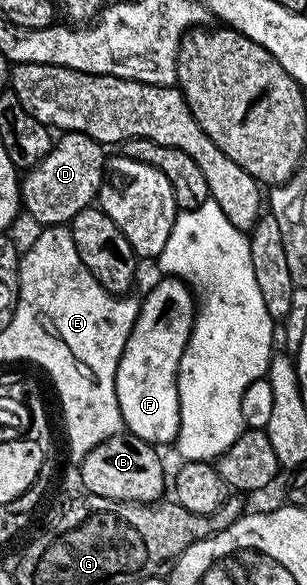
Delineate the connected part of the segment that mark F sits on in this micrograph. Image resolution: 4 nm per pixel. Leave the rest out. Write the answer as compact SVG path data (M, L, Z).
M164 276L148 290L145 298L139 299L140 314L136 317L134 328L126 340L126 348L122 352L122 360L118 360L116 373L116 395L118 408L122 412L127 433L138 436L153 444L160 442L175 443L180 413L178 412L178 368L182 360L182 352L186 352L186 344L190 340L192 326L196 322L197 301L185 282L178 278Z

